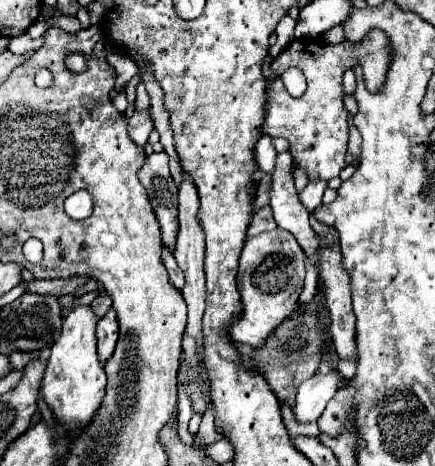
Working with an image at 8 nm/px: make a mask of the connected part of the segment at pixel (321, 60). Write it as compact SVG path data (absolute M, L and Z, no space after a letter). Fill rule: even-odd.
M368 33L362 43L340 43L340 45L308 45L302 51L296 49L296 41L292 41L280 57L272 63L272 71L276 75L284 73L290 67L296 67L304 73L308 81L308 89L302 97L290 97L284 83L280 79L268 85L268 107L264 133L270 137L284 137L290 143L290 153L294 157L294 165L308 171L310 179L332 179L338 177L346 167L344 155L348 145L348 111L342 103L342 75L346 69L352 69L354 63L360 63L363 69L364 82L370 93L382 91L386 83L386 73L392 63L392 47L386 33Z

